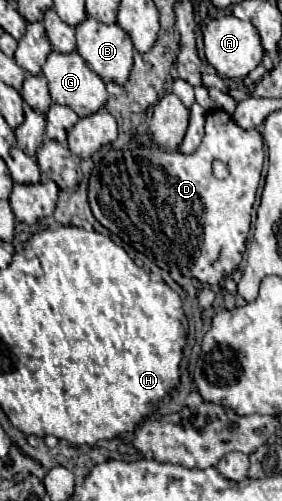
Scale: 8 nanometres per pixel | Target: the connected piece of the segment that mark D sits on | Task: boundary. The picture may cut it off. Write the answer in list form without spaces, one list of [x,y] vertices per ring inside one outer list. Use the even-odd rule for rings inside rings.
[[[210,110],[206,114],[206,134],[202,144],[190,156],[180,152],[162,152],[158,148],[136,148],[132,150],[132,162],[100,160],[90,176],[90,208],[104,228],[148,256],[160,268],[176,264],[182,272],[194,276],[200,282],[218,284],[222,278],[230,276],[242,260],[250,232],[250,210],[256,200],[256,190],[262,176],[262,160],[262,136],[256,128],[244,130],[232,120],[228,112]],[[214,158],[228,164],[228,178],[216,180],[210,166]]]

